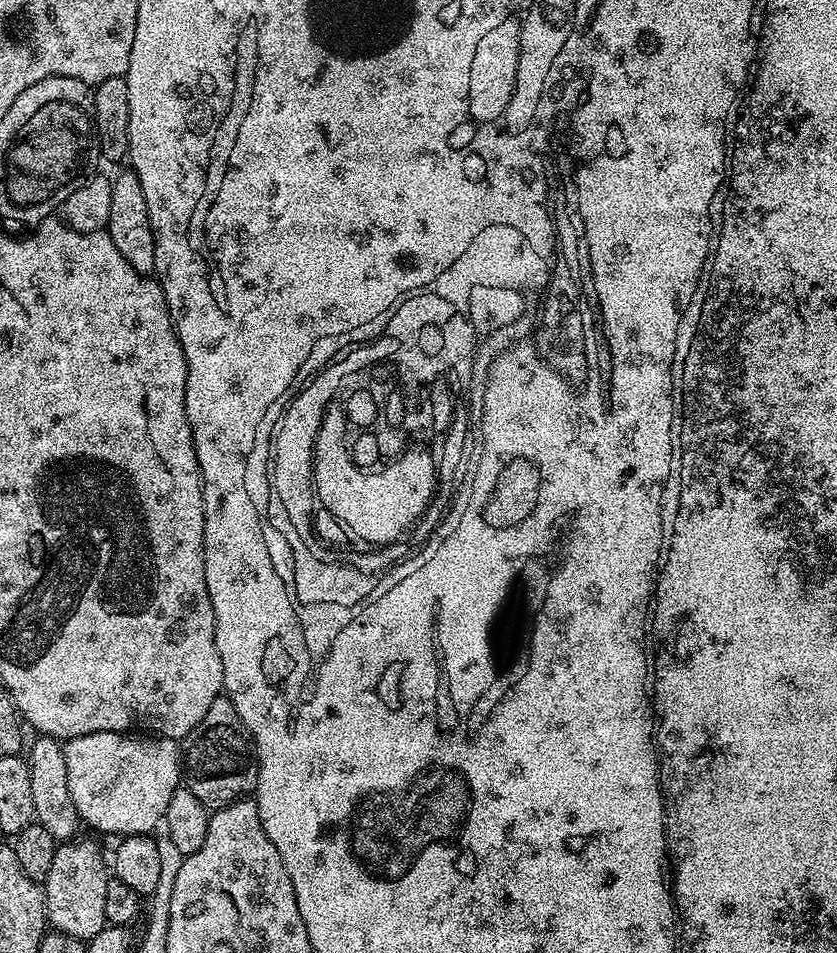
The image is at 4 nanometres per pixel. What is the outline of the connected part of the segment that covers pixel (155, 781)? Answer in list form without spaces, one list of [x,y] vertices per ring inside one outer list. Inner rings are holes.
[[[99,732],[82,734],[63,745],[66,758],[66,782],[70,782],[70,798],[78,810],[81,821],[96,832],[109,832],[115,838],[143,836],[151,828],[160,828],[166,806],[182,784],[182,748],[179,743],[155,734],[132,732]]]

